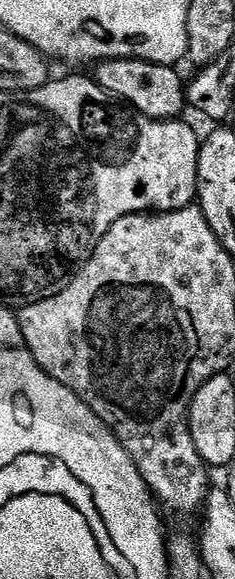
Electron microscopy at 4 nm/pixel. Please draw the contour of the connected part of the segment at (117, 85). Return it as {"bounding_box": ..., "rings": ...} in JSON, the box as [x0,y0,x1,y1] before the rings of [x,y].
{"bounding_box":[93,58,187,120],"rings":[[[114,58],[98,63],[93,77],[102,90],[114,96],[120,103],[137,110],[147,118],[175,120],[185,110],[187,91],[185,78],[178,74],[175,66],[162,66],[156,62],[142,62],[140,58]]]}

